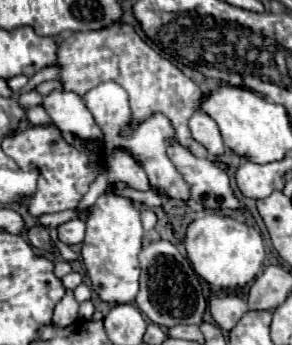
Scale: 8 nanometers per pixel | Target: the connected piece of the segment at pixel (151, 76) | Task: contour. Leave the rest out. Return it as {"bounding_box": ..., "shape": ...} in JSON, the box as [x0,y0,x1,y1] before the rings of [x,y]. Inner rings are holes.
{"bounding_box":[58,24,208,158],"shape":[[[112,24],[110,28],[102,28],[102,32],[74,32],[68,34],[58,46],[58,66],[62,76],[62,86],[74,92],[88,92],[90,88],[102,82],[116,82],[126,92],[132,111],[132,122],[125,127],[122,134],[128,136],[143,121],[154,114],[164,114],[174,130],[176,140],[188,148],[198,158],[208,158],[208,152],[202,144],[192,140],[188,130],[188,120],[196,112],[204,92],[182,74],[178,66],[170,60],[162,58],[156,50],[152,50],[138,32],[128,24]]]}

